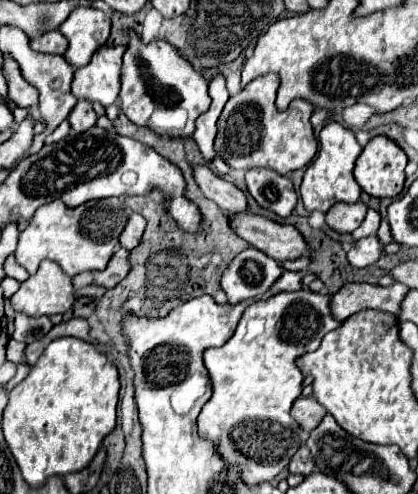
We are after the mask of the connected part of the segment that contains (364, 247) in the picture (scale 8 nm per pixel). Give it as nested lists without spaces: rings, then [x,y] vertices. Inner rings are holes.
[[[375,234],[357,240],[355,246],[347,252],[349,264],[355,266],[355,268],[365,268],[365,266],[373,264],[381,256],[383,256],[383,244],[379,242],[379,238]]]

